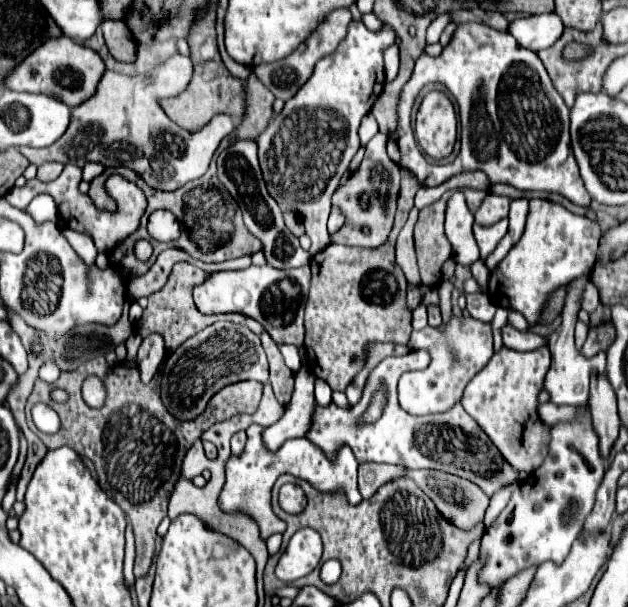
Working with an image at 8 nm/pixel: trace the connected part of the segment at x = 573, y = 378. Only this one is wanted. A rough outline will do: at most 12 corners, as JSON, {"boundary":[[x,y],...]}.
{"boundary":[[571,282],[563,322],[545,336],[553,362],[543,386],[557,406],[587,404],[591,370],[605,352],[585,358],[573,344],[581,284]]}

